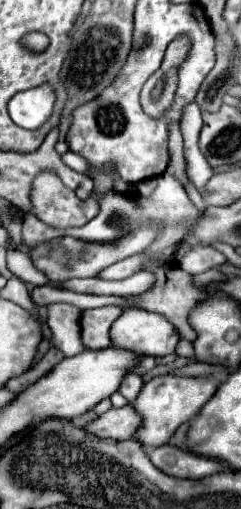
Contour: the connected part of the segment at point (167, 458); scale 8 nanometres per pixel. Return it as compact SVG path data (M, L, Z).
M172 444L154 448L148 456L158 470L162 470L168 476L176 476L176 478L200 480L200 478L206 478L206 476L212 476L212 474L218 474L224 470L224 466L220 462L198 456L190 450L180 450Z

